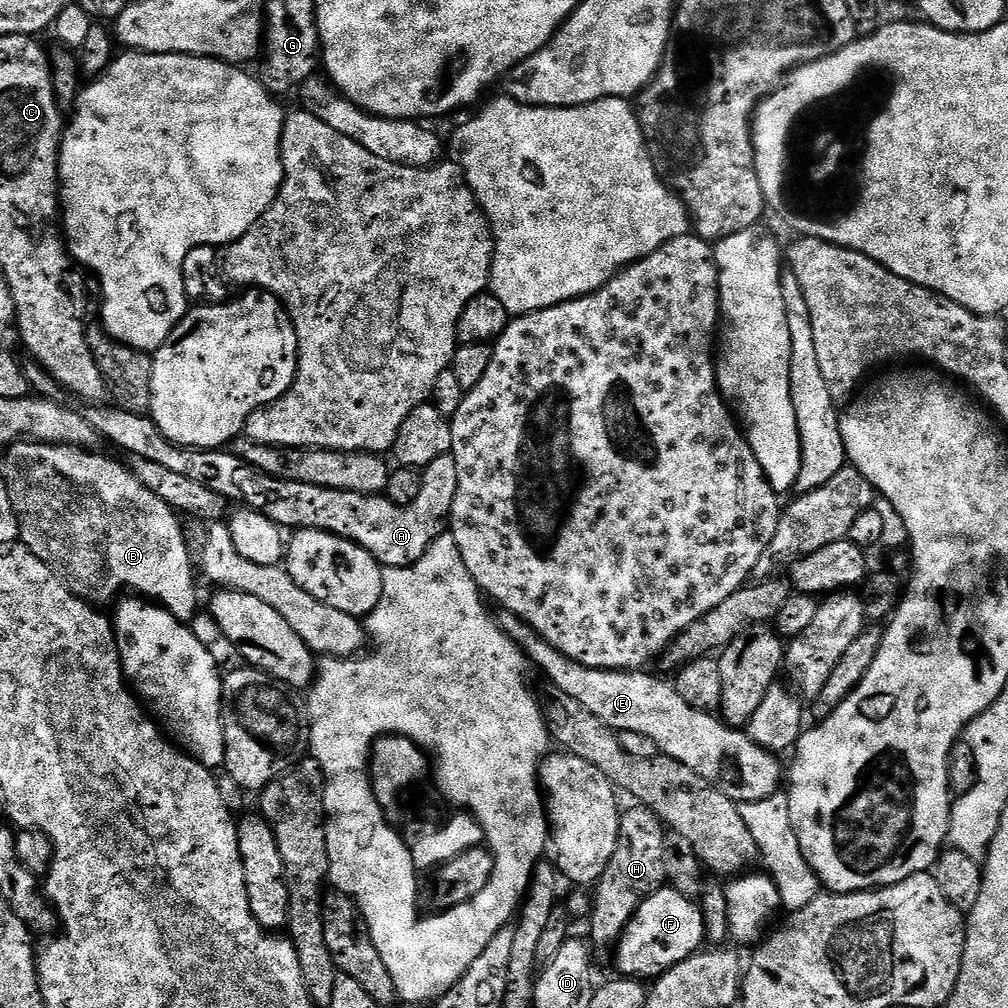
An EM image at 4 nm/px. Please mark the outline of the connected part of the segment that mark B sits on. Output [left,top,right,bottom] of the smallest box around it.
[2,440,198,621]

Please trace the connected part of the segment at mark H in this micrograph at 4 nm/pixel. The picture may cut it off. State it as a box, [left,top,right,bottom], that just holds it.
[590,806,668,948]

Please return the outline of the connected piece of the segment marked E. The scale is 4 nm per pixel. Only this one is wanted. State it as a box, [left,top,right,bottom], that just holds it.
[498,611,786,805]

